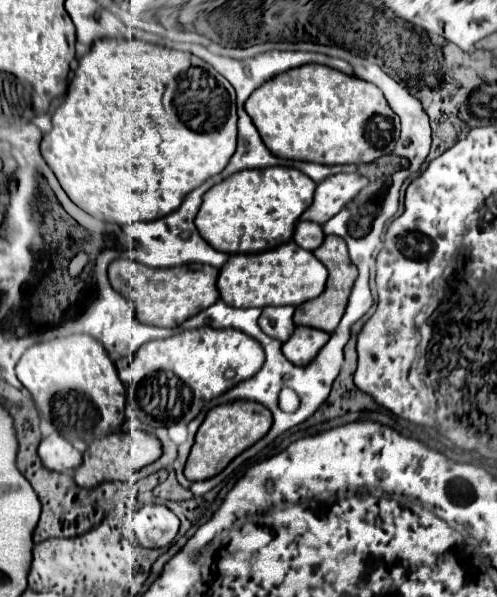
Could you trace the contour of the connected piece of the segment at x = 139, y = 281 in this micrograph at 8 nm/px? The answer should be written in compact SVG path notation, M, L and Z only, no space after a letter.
M117 258L109 264L109 282L121 292L129 304L135 308L137 318L143 324L177 328L187 318L199 314L219 300L219 292L215 288L219 270L213 266L183 266L183 268L159 268L151 270L143 264L137 264L129 258Z

